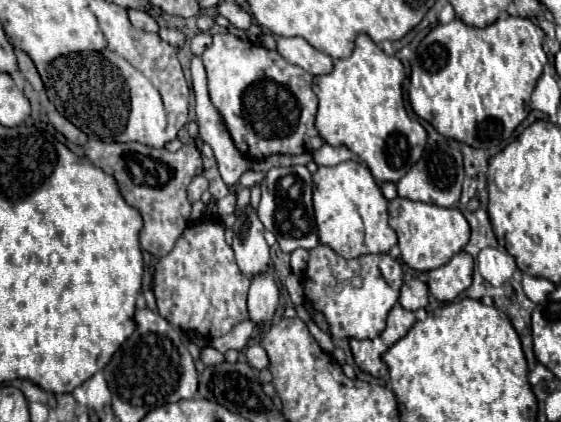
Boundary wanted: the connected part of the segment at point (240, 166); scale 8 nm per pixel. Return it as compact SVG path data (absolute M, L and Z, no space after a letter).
M194 56L192 60L192 86L194 86L194 94L196 94L196 122L198 122L198 128L200 128L200 138L202 142L210 144L210 148L214 150L214 156L216 156L216 162L218 162L218 168L220 168L220 174L222 174L222 180L228 184L228 186L234 186L238 184L240 176L250 170L250 162L246 160L246 156L234 146L226 126L224 126L224 120L222 116L218 114L218 110L214 108L212 100L210 100L210 94L208 94L208 86L206 86L206 72L204 72L204 66L202 66L202 60L198 56Z

